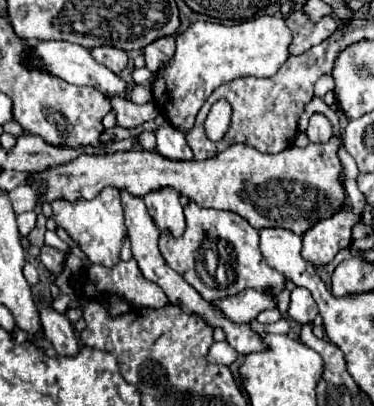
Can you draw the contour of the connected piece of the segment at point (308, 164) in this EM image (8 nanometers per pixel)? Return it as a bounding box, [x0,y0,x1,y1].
[41,97,347,235]

